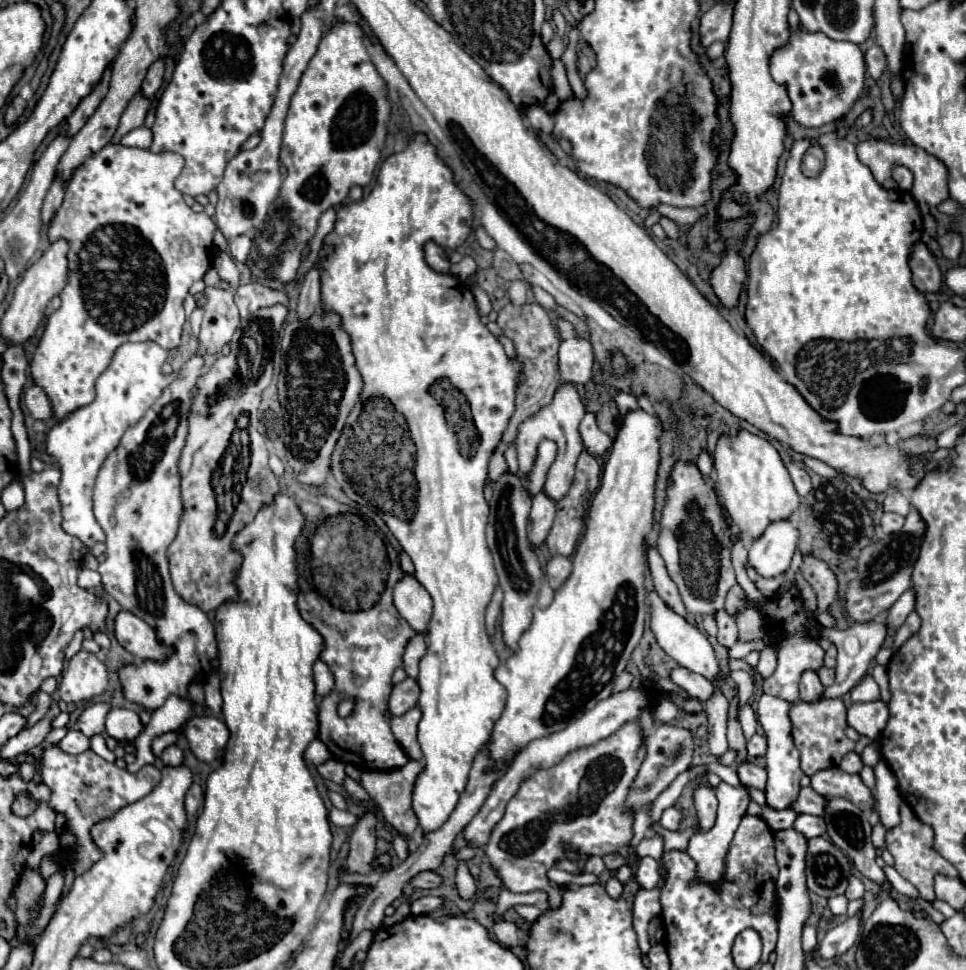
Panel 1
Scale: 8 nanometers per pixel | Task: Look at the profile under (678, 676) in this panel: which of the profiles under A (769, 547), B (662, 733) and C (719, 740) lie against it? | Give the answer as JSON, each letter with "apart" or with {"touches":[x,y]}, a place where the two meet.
{"A":"apart","B":"apart","C":{"touches":[710,696]}}

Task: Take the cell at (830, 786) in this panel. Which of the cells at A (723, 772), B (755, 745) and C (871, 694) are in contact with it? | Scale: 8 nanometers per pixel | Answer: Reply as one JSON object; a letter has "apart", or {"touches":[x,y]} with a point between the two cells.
{"A":"apart","B":"apart","C":"apart"}

